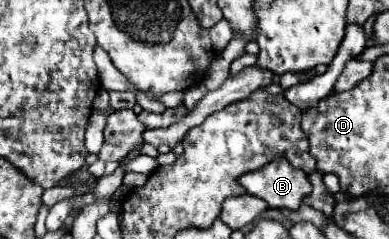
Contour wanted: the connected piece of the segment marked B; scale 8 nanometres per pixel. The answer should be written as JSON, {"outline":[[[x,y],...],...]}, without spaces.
{"outline":[[[279,155],[265,167],[241,175],[239,183],[249,195],[265,199],[273,209],[297,209],[311,191],[307,173]]]}

